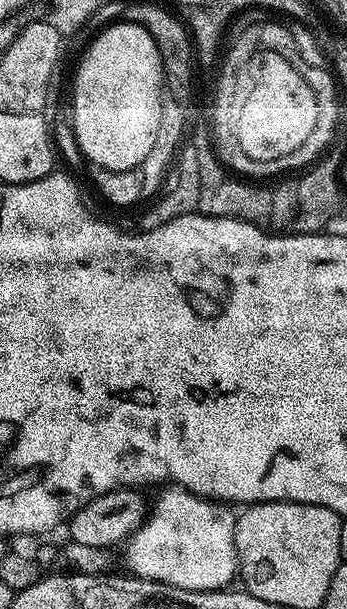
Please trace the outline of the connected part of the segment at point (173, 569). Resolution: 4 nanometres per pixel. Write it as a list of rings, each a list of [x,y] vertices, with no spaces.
[[[163,487],[159,491],[155,502],[150,502],[145,520],[122,546],[126,572],[194,593],[228,588],[239,572],[239,557],[235,553],[236,510],[230,504],[198,497],[188,489]]]

